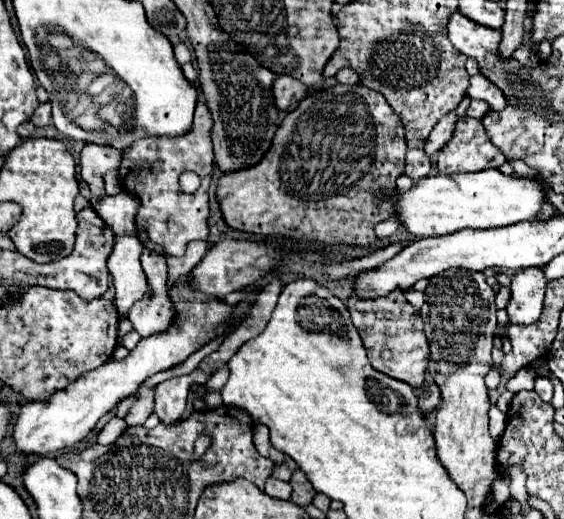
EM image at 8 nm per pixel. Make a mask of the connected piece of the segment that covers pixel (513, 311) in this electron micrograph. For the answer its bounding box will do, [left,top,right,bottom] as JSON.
[506,269,546,323]

